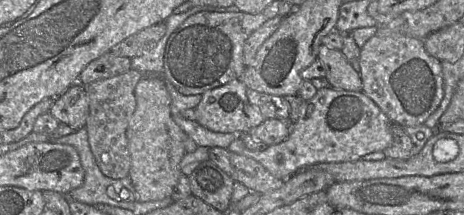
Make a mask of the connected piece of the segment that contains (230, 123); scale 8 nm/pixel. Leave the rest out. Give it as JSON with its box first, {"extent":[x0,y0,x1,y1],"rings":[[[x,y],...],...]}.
{"extent":[195,80,265,133],"rings":[[[240,80],[206,91],[195,110],[196,121],[220,133],[249,132],[265,120],[247,98],[247,87]]]}

